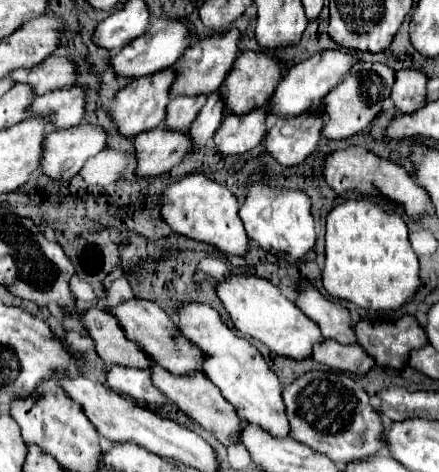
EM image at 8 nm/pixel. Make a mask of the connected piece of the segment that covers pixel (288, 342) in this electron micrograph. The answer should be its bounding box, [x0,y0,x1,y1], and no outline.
[216,274,322,358]

